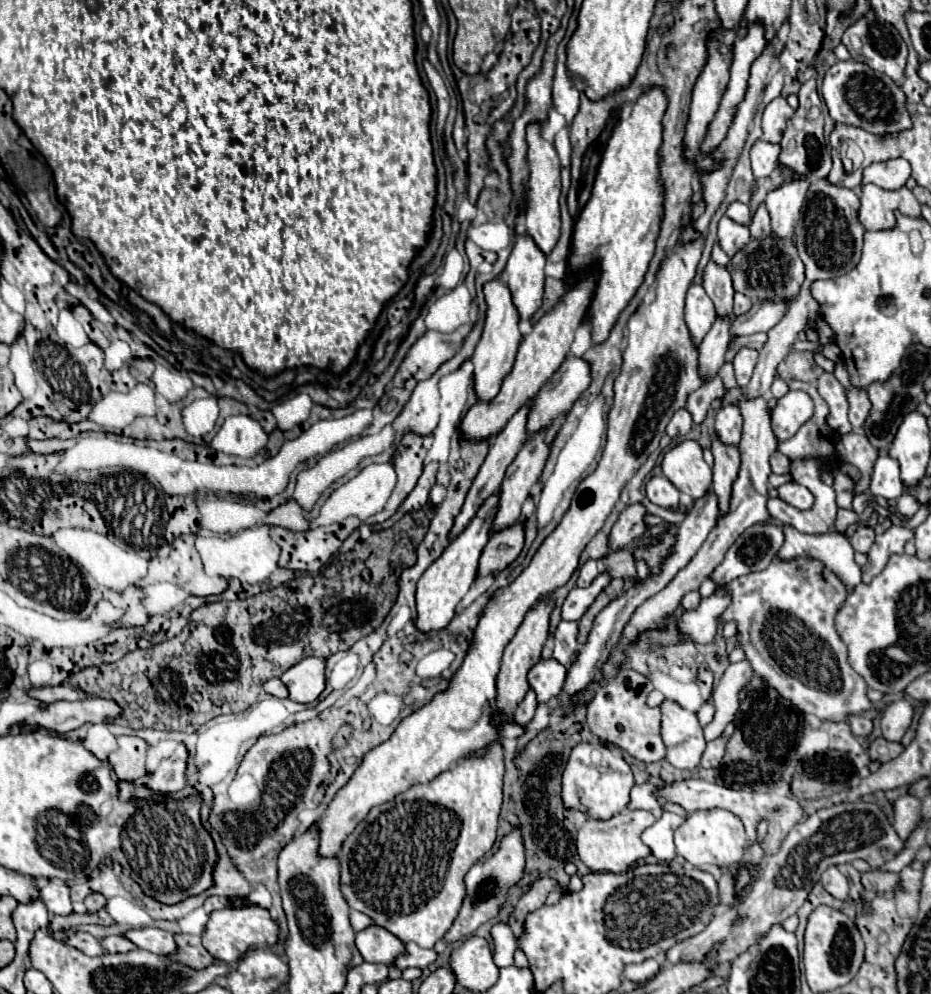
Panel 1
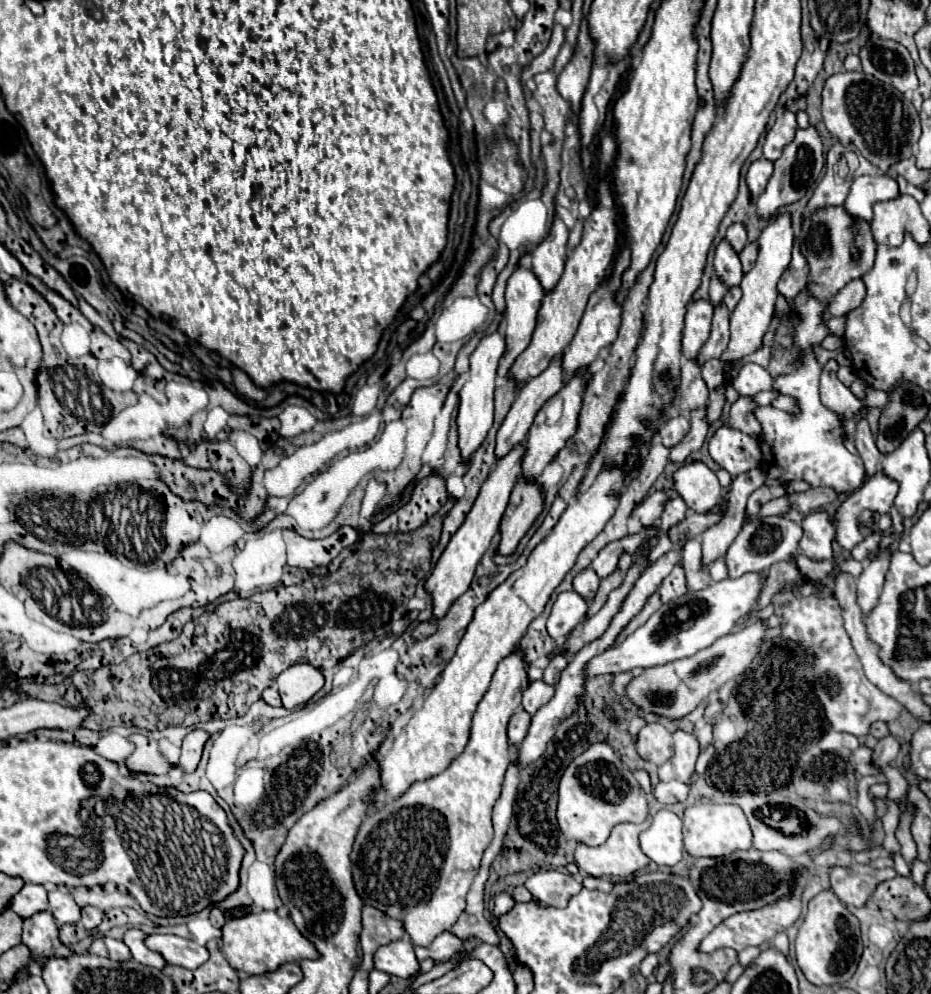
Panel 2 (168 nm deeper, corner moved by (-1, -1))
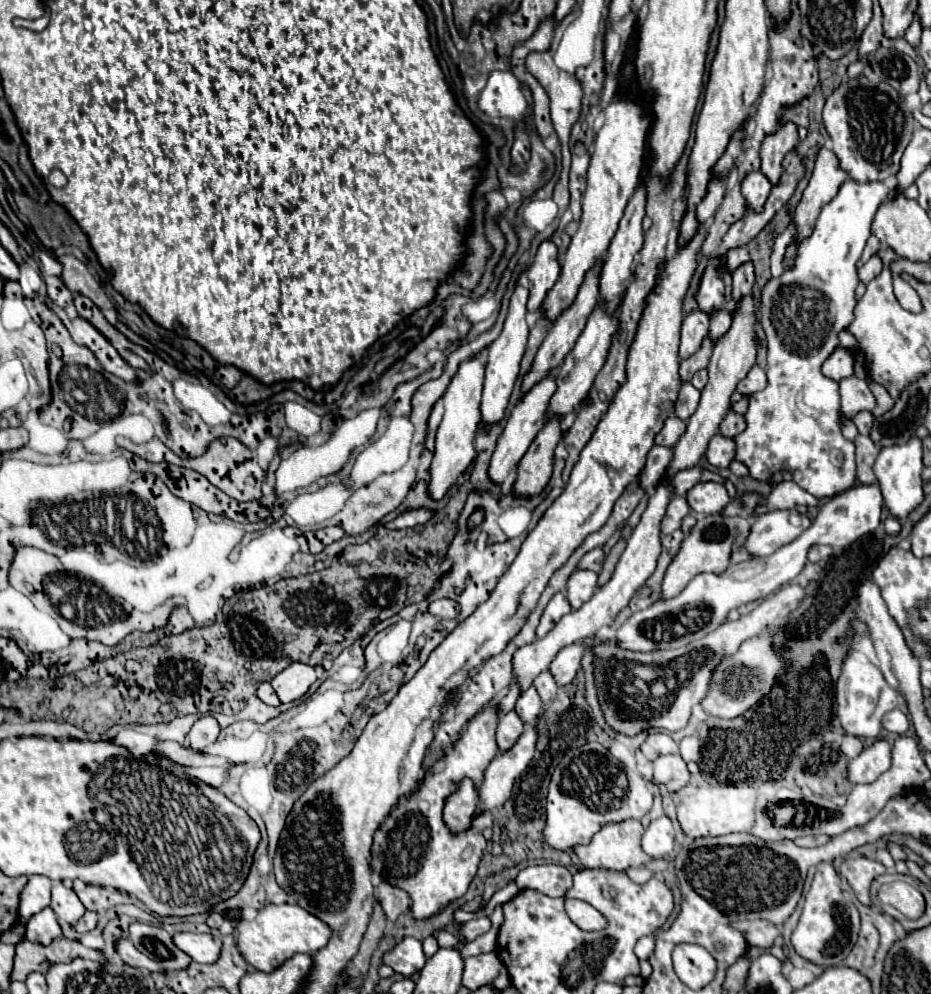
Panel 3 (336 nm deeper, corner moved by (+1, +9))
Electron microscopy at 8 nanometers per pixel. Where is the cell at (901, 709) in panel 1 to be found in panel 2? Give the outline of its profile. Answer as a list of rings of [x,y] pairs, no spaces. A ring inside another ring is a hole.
[[[885,736],[873,748],[873,764],[883,768],[883,766],[891,764],[897,754],[899,754],[899,740],[895,736]]]

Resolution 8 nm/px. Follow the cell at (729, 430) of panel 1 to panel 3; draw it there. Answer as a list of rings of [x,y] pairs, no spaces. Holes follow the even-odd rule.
[[[715,434],[709,442],[705,458],[715,468],[727,468],[733,460],[733,440],[721,438],[721,434]]]

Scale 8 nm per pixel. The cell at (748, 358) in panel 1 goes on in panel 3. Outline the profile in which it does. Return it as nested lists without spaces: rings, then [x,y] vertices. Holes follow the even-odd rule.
[[[753,366],[749,370],[749,374],[737,384],[737,392],[741,392],[743,396],[745,394],[751,394],[751,392],[757,392],[757,390],[763,390],[767,386],[767,376],[765,372],[759,368],[759,366]]]

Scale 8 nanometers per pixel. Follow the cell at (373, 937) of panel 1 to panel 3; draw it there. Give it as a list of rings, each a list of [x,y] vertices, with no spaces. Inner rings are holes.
[[[403,938],[391,952],[383,956],[383,964],[391,966],[397,974],[409,978],[425,966],[427,958],[423,954],[421,942],[415,938]]]

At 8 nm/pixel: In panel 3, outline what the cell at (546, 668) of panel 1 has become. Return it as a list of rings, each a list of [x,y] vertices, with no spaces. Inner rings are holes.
[[[535,686],[525,690],[525,694],[521,694],[515,704],[515,712],[519,714],[519,718],[523,720],[525,726],[531,726],[537,720],[541,708],[543,708],[543,704],[541,704],[541,698],[539,698]]]

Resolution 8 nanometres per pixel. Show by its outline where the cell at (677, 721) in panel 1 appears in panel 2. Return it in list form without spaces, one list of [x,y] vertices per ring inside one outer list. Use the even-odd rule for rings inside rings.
[[[675,730],[673,732],[673,756],[659,766],[659,778],[663,782],[667,780],[679,780],[689,784],[689,776],[695,770],[695,762],[699,756],[699,740],[695,732]]]

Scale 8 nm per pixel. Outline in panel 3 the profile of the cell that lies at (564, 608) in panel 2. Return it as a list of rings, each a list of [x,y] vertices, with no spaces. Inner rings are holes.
[[[563,592],[555,594],[555,596],[551,598],[551,602],[547,604],[543,616],[541,616],[541,622],[539,622],[539,626],[537,626],[537,638],[543,638],[543,636],[553,628],[551,624],[557,624],[557,622],[559,622],[565,614],[569,614],[569,612],[571,612],[571,606],[569,606],[565,594],[563,594]]]

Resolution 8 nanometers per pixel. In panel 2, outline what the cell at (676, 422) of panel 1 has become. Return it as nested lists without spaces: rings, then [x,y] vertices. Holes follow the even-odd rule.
[[[673,416],[659,428],[659,436],[663,438],[663,444],[667,448],[673,448],[675,444],[679,444],[687,432],[689,432],[689,418],[685,416]]]

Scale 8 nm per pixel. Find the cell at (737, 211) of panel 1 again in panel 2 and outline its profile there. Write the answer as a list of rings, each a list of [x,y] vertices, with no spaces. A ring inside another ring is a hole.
[[[735,222],[727,228],[727,240],[731,240],[731,246],[741,252],[743,246],[747,244],[747,230],[745,230],[745,224],[741,222]]]

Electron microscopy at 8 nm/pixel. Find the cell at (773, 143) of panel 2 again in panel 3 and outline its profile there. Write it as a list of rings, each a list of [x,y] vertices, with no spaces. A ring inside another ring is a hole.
[[[793,122],[781,124],[777,134],[769,134],[769,138],[763,140],[761,148],[761,172],[765,178],[775,186],[779,184],[779,178],[783,174],[783,158],[785,154],[793,152],[799,144],[797,126]]]

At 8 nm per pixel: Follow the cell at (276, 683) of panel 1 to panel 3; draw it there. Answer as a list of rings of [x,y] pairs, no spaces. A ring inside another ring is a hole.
[[[263,682],[259,688],[257,688],[257,698],[269,706],[279,706],[279,698],[277,694],[273,694],[273,688],[269,686],[269,682]]]

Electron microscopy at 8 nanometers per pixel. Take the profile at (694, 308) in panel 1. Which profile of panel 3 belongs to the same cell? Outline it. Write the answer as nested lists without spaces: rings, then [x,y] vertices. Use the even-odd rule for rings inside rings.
[[[699,310],[685,316],[683,328],[681,328],[681,344],[679,344],[681,360],[693,356],[701,348],[701,342],[707,336],[707,330],[709,330],[709,318],[705,318],[705,314],[701,314]]]

